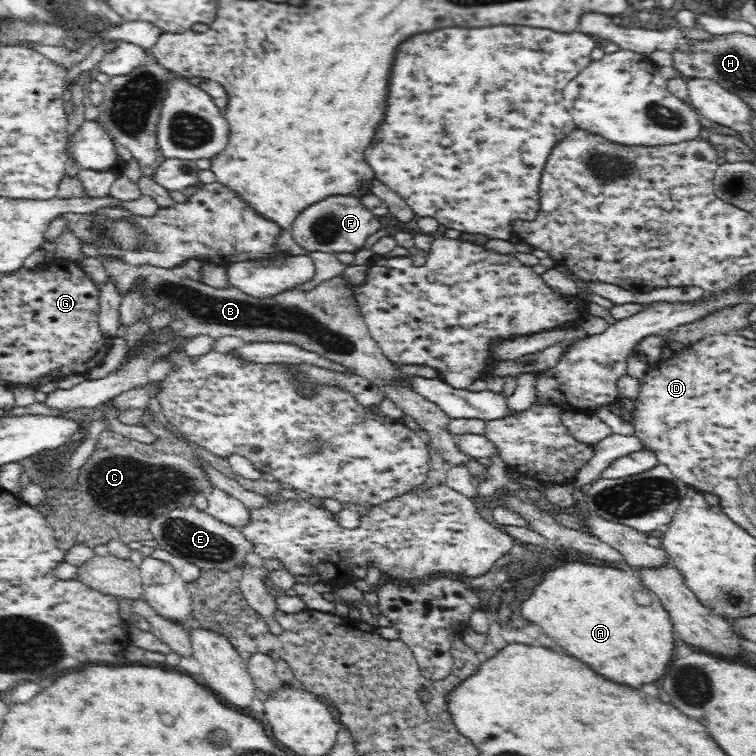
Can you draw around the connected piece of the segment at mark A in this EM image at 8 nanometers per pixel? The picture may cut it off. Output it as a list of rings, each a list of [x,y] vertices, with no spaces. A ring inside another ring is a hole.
[[[574,558],[562,562],[556,568],[548,566],[548,570],[544,570],[542,582],[538,586],[534,584],[532,594],[522,602],[521,610],[524,618],[530,623],[540,624],[546,630],[546,634],[552,636],[552,640],[566,648],[572,656],[580,658],[582,662],[590,664],[596,672],[620,684],[630,684],[636,688],[640,684],[658,680],[666,672],[674,654],[672,622],[657,594],[646,589],[633,572],[624,569]],[[640,592],[650,596],[648,604],[640,604],[636,600],[636,594]]]

